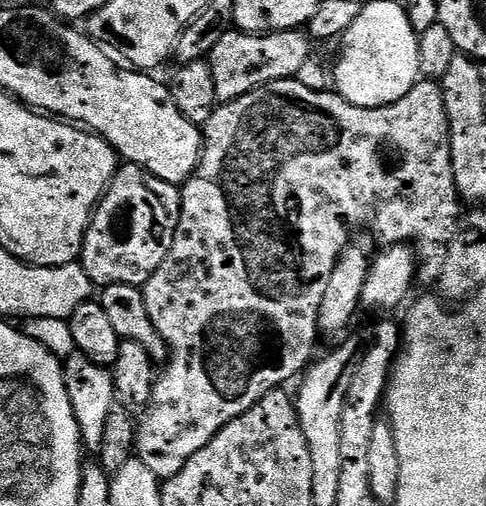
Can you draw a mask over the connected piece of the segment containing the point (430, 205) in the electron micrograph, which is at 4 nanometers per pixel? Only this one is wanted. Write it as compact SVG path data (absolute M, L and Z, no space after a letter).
M294 77L267 83L265 87L254 89L250 93L246 93L237 99L232 99L228 103L220 103L219 106L217 106L216 112L210 117L210 121L206 121L202 125L200 164L196 167L196 172L182 184L182 190L180 192L180 220L178 221L178 229L174 233L174 245L170 245L170 253L166 253L166 261L162 261L162 265L158 265L158 269L150 277L150 281L144 284L142 288L144 296L146 297L146 313L150 313L150 321L154 321L154 329L158 329L158 333L164 339L164 346L168 348L170 358L163 368L162 377L157 378L156 384L152 387L152 400L150 400L146 408L146 414L148 414L148 416L146 416L144 420L141 418L136 428L136 455L160 481L174 477L174 473L178 473L182 469L182 465L186 465L186 461L190 461L190 457L194 457L194 453L202 450L226 424L234 421L238 417L242 417L242 413L246 413L262 397L266 397L266 393L288 385L284 383L290 382L292 378L295 380L297 376L313 362L314 354L312 355L312 350L316 347L316 335L318 336L316 322L320 316L322 297L326 297L326 285L330 285L330 275L334 273L334 269L338 265L340 254L350 246L351 239L348 238L352 235L352 227L369 227L369 229L384 242L384 245L411 245L415 250L418 260L419 282L421 284L424 282L430 283L430 285L436 285L442 273L442 267L446 265L446 261L448 260L448 253L452 243L456 240L458 234L458 228L456 228L456 226L458 226L459 223L461 226L462 223L462 211L460 215L460 207L462 208L462 200L460 192L456 190L456 177L454 175L454 169L452 168L452 143L448 140L446 105L444 104L444 93L439 82L421 81L415 83L410 89L410 93L406 93L406 97L402 97L398 101L394 101L385 107L359 107L358 105L350 105L350 101L346 101L342 96L337 95L335 90L315 91L314 89L307 88L306 85L300 84Z

